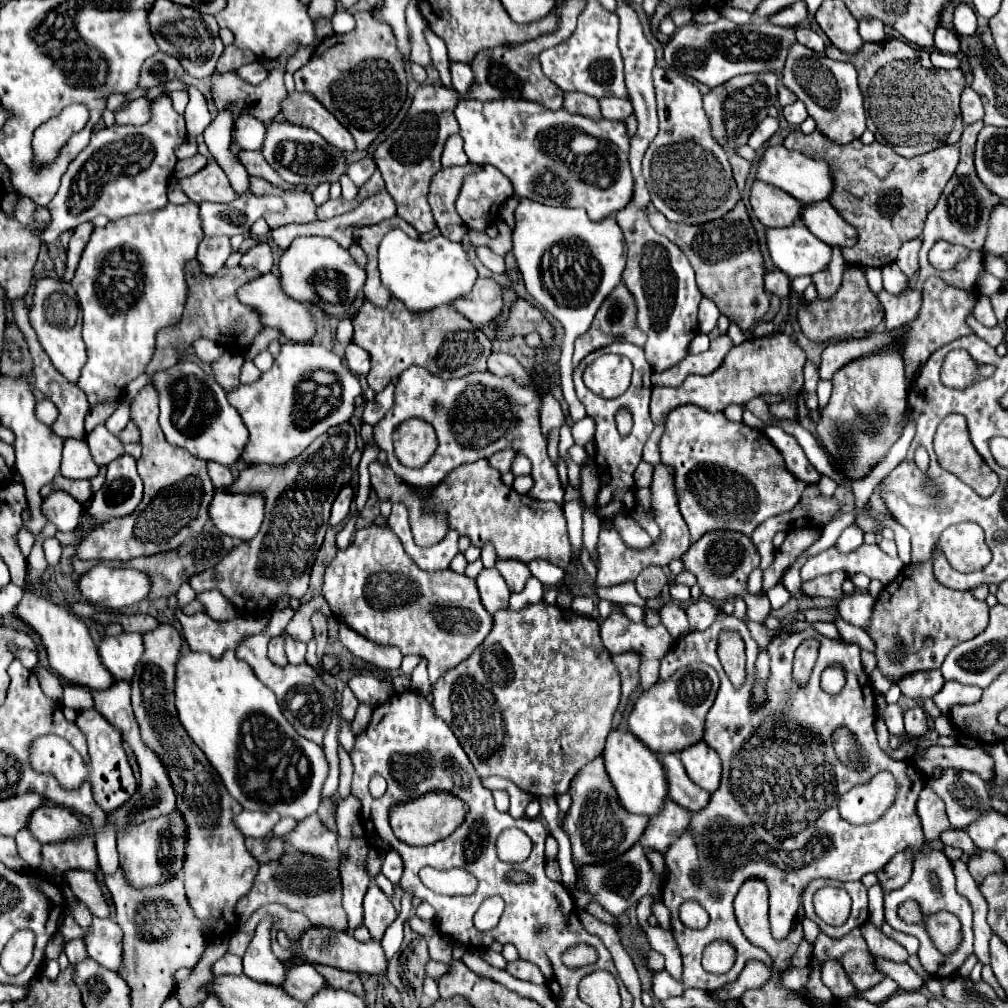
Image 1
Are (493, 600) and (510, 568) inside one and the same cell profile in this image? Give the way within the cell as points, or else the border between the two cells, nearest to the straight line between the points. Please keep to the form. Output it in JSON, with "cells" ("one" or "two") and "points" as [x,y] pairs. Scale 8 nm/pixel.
{"cells":"two","points":[[495,568],[498,569],[500,575],[504,577],[504,581],[508,584],[511,593]]}

